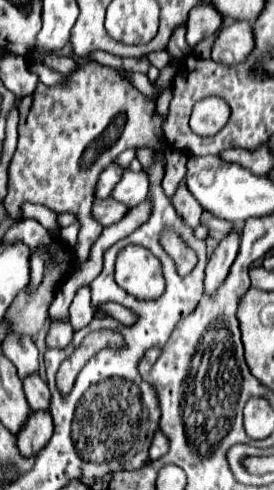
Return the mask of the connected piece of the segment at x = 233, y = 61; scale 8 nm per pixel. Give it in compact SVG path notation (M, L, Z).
M233 21L221 29L217 35L211 59L223 65L237 65L245 61L245 57L253 49L253 33L249 21Z

